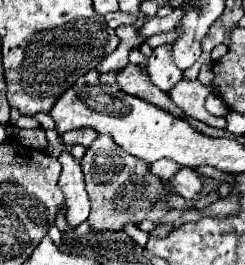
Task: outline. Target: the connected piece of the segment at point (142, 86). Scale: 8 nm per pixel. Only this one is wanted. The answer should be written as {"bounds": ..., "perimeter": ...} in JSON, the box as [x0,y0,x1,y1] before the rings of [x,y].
{"bounds":[116,64,184,118],"perimeter":[[[128,64],[126,68],[116,72],[116,82],[124,92],[138,96],[162,110],[168,110],[176,118],[184,116],[184,112],[178,110],[178,106],[170,100],[170,96],[166,92],[158,92],[158,88],[154,88],[154,84],[150,84],[150,76],[146,76],[146,68],[138,68],[138,64]]]}

